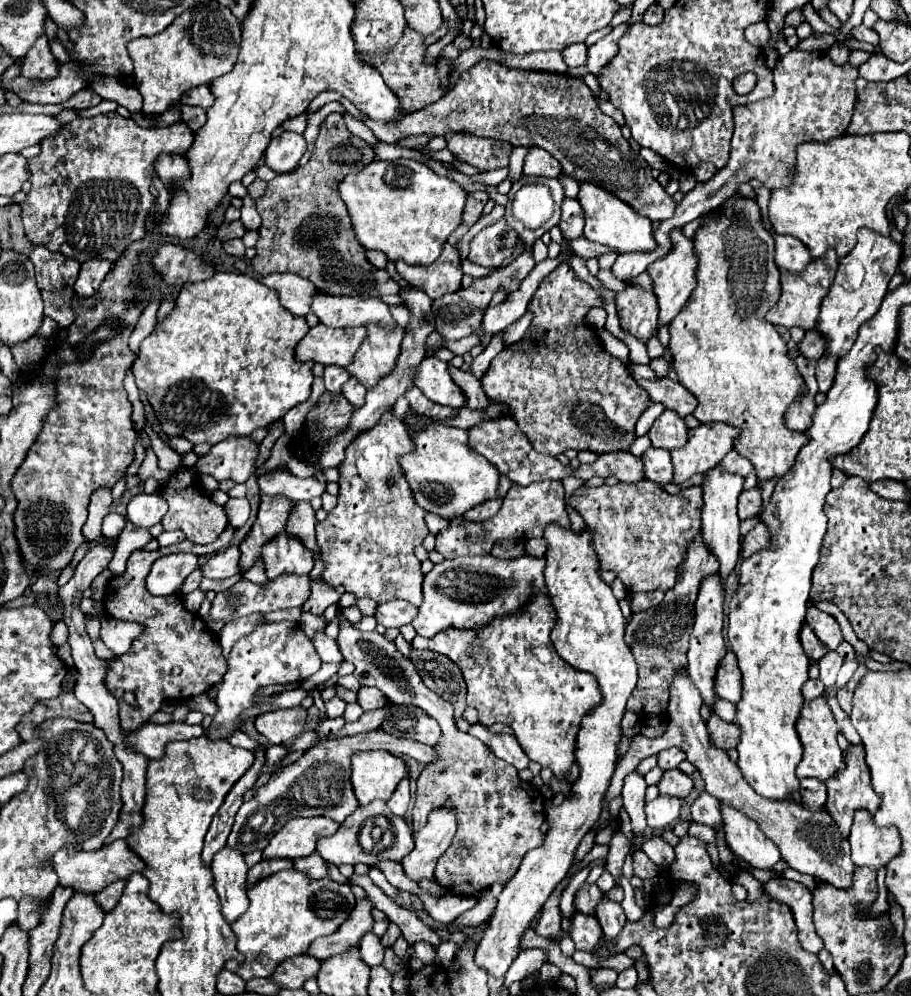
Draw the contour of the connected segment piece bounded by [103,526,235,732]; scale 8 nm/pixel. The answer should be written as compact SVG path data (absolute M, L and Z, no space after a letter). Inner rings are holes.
M227 526L215 542L205 544L205 546L183 540L167 548L157 548L155 552L135 550L127 560L127 570L121 576L109 580L105 598L103 598L103 606L107 614L115 620L131 620L131 622L145 624L145 632L137 640L133 640L131 650L123 656L109 660L111 672L107 674L107 688L117 698L120 724L127 732L143 726L161 708L161 702L165 698L179 700L179 702L193 698L197 694L207 692L215 682L219 682L225 676L227 662L221 654L219 640L215 638L211 630L205 628L207 624L199 616L193 618L193 614L183 608L181 600L175 594L161 596L161 598L151 596L145 588L145 578L157 558L173 554L173 552L193 552L197 556L219 552L231 544L233 532L235 528ZM175 666L181 668L181 674L171 674ZM125 692L135 694L137 708L129 706L123 700Z

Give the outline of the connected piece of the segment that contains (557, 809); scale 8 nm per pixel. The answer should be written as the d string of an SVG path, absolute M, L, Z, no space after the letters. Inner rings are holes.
M547 524L543 538L547 542L545 586L557 610L557 626L553 628L551 640L565 662L579 670L591 672L597 678L603 702L581 722L575 750L575 758L581 766L581 776L573 782L569 800L565 800L561 806L547 806L549 832L545 844L523 856L517 874L505 884L503 892L499 894L499 904L487 924L481 942L477 944L475 964L495 978L503 978L509 970L511 962L519 954L523 934L531 928L531 922L541 912L553 888L565 878L581 838L599 820L601 802L617 764L615 744L621 736L619 722L625 714L625 704L637 682L637 664L623 640L625 618L621 614L617 598L613 596L611 586L605 584L599 574L599 556L593 546L593 532L589 532L587 528L575 532L573 528L563 528L559 524Z

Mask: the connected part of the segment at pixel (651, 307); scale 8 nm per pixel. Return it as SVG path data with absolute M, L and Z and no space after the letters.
M629 286L627 290L617 294L615 302L621 320L621 330L647 344L647 340L655 336L659 328L659 308L655 294Z

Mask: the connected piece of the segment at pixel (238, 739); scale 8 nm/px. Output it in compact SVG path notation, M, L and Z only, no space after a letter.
M241 730L235 731L233 734L231 734L231 736L229 736L229 738L226 738L226 740L232 746L245 748L251 751L254 751L255 749L261 746L258 742L251 739Z

